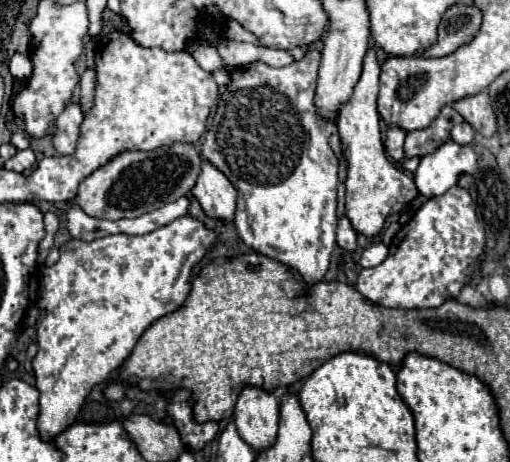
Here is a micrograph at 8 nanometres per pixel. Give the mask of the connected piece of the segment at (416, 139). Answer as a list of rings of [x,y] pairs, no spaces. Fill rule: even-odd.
[[[443,106],[439,116],[431,122],[431,126],[427,126],[423,130],[407,132],[405,160],[413,158],[413,156],[421,158],[421,156],[427,156],[427,154],[435,152],[435,148],[439,148],[441,144],[445,144],[449,140],[451,128],[459,122],[463,122],[459,112],[455,112],[451,106]]]

